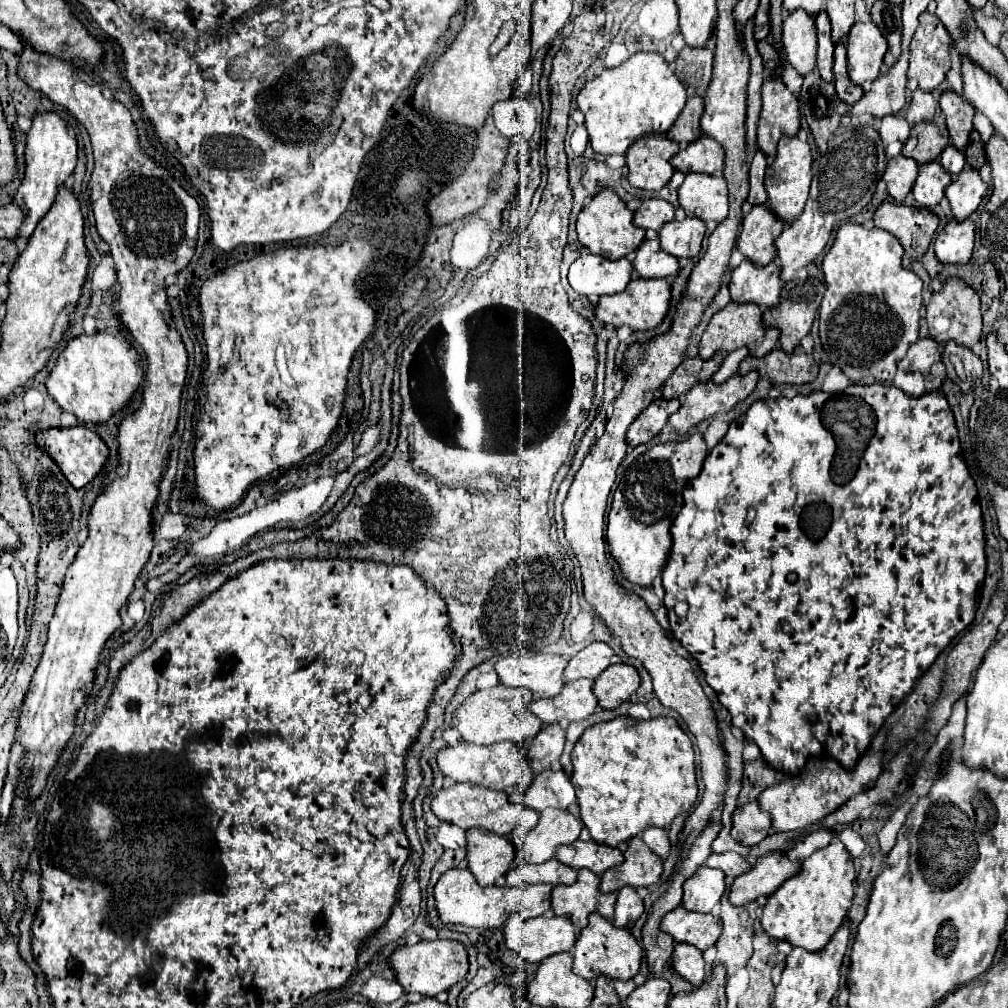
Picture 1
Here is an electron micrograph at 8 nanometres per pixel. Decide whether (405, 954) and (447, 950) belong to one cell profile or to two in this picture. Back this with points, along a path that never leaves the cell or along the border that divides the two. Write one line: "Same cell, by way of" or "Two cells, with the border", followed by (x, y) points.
Same cell, by way of (414, 950), (430, 956)

